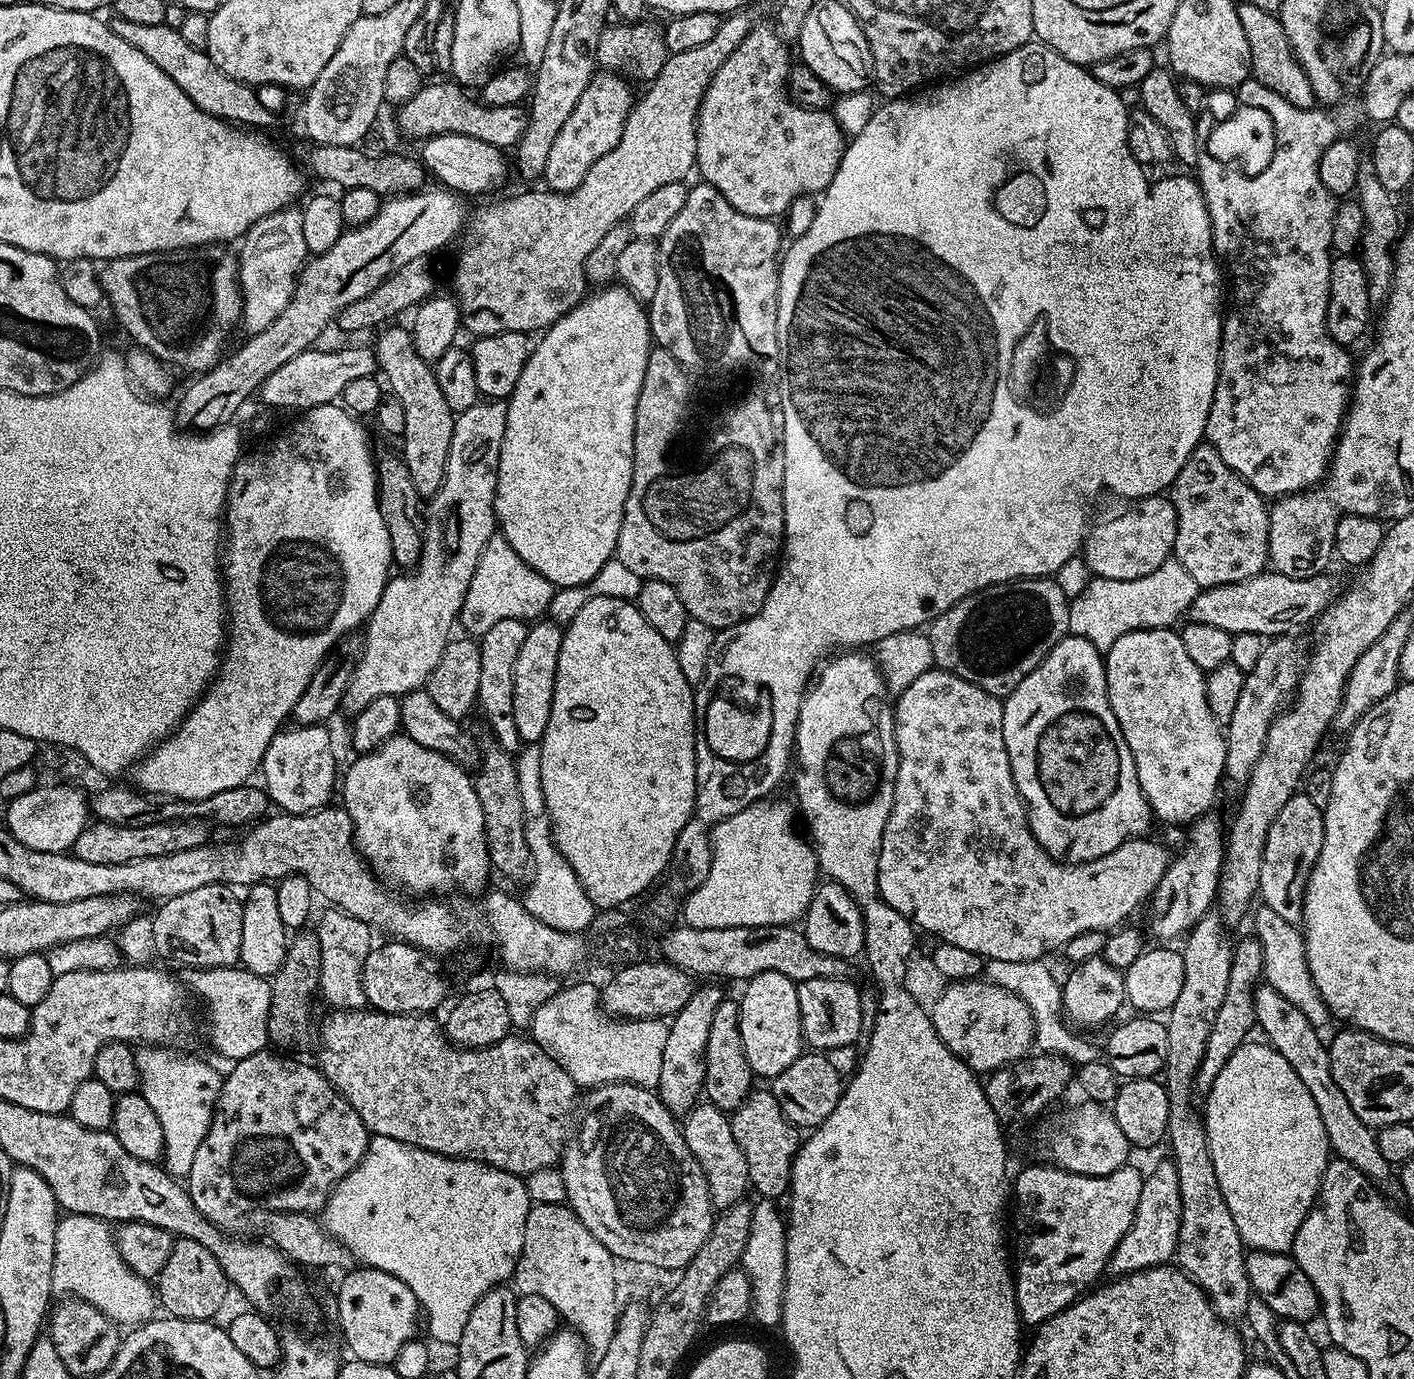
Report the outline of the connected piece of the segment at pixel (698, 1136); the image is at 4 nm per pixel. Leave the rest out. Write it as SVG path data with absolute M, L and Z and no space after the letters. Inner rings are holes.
M707 1102L697 1103L696 1107L683 1117L682 1131L686 1146L690 1146L690 1154L694 1154L698 1166L702 1166L702 1174L706 1174L713 1209L725 1210L745 1199L750 1188L746 1154L742 1154L742 1146L738 1146L734 1138L729 1113Z

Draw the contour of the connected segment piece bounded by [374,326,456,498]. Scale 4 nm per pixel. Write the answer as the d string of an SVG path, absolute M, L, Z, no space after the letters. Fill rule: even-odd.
M396 326L379 329L380 337L374 343L376 363L382 376L384 372L386 384L388 379L391 395L396 396L406 410L402 458L406 462L406 470L410 470L410 482L414 482L414 490L418 490L422 498L430 498L442 486L442 478L446 474L446 458L450 454L450 438L454 434L456 416L438 386L433 365L414 350L411 331L407 327L392 327Z

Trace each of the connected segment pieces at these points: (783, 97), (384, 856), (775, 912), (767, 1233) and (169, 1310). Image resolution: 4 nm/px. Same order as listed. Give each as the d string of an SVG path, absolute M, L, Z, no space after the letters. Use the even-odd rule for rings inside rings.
M753 26L742 38L738 50L722 62L700 103L696 119L696 166L703 183L714 186L734 210L754 218L780 218L800 196L815 197L830 186L844 157L846 137L831 111L803 108L788 98L789 45L780 39L775 27Z
M403 734L392 736L373 752L357 755L355 759L348 773L342 776L342 807L352 819L356 850L373 873L389 885L401 884L408 894L444 894L440 892L452 892L455 888L483 893L489 887L488 872L491 873L493 867L487 852L481 803L475 793L473 777L464 773L467 772L465 767L438 750L418 746L414 738Z
M765 803L763 805L764 808L764 816L748 816L752 814L741 814L738 816L731 816L730 818L726 818L722 822L718 822L715 826L715 828L712 829L710 835L712 838L712 865L710 866L710 874L706 874L706 878L702 881L702 883L693 890L693 892L687 893L686 899L688 900L685 902L683 901L682 904L682 916L684 912L684 920L683 923L687 925L687 927L690 928L761 928L762 926L770 926L771 924L790 924L795 925L797 921L803 917L804 913L807 912L808 907L810 906L810 902L812 901L812 895L816 892L816 889L818 887L818 879L816 880L816 876L818 877L818 865L816 863L816 849L812 847L811 843L805 837L802 835L801 829L798 827L796 829L796 824L794 821L792 821L792 812L794 816L794 808L791 803L788 804L768 804Z
M757 1199L752 1204L750 1238L746 1242L742 1271L748 1275L752 1287L751 1319L764 1328L777 1327L782 1318L784 1305L784 1283L786 1282L786 1238L788 1229L785 1217L778 1209L777 1201Z
M181 1236L173 1239L170 1258L166 1266L162 1266L158 1277L158 1304L169 1316L180 1320L212 1320L220 1312L224 1299L230 1293L230 1285L222 1266L218 1266L218 1258L202 1242L194 1242L194 1238Z

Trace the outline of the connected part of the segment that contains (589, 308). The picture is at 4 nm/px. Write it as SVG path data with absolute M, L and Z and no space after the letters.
M604 286L599 290L593 291L593 294L585 295L584 299L579 304L575 304L562 318L558 318L558 322L554 322L547 330L539 337L540 341L535 341L534 347L528 353L528 361L522 370L522 374L518 378L518 386L514 386L512 395L507 397L506 403L508 413L506 414L506 434L502 442L502 450L500 451L500 461L496 467L496 522L498 532L504 536L507 543L514 548L515 554L522 558L529 567L537 571L542 577L554 584L557 589L578 587L582 584L588 584L602 570L606 562L614 556L616 543L618 542L618 534L622 526L622 514L626 506L626 498L630 494L630 486L632 485L632 467L634 466L634 422L636 421L636 407L638 406L638 394L642 390L642 378L646 378L646 362L648 354L654 347L652 339L652 330L648 327L648 313L645 305L641 301L636 300L624 288L619 286Z

